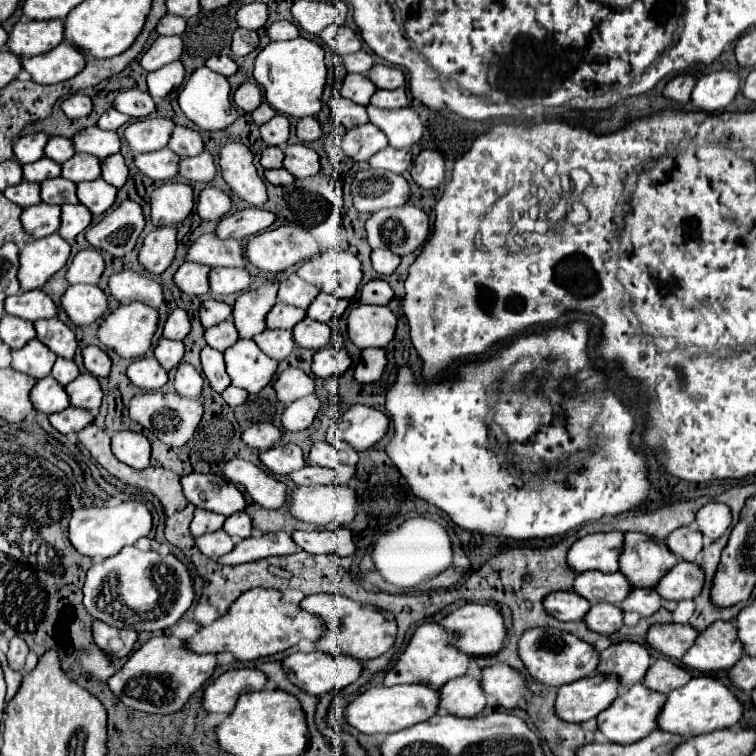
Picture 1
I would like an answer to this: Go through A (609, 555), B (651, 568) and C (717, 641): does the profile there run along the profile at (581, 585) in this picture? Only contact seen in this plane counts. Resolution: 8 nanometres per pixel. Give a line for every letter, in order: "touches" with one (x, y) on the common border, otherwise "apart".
A: touches (597, 570)
B: touches (626, 579)
C: apart

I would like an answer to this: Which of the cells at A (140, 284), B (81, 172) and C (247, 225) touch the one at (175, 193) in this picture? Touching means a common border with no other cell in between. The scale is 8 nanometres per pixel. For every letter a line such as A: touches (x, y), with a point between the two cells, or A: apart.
A: apart
B: apart
C: apart

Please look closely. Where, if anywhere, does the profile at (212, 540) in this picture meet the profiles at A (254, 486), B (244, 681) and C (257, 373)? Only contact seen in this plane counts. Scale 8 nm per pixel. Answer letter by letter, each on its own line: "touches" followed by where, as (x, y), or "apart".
A: apart
B: apart
C: apart

